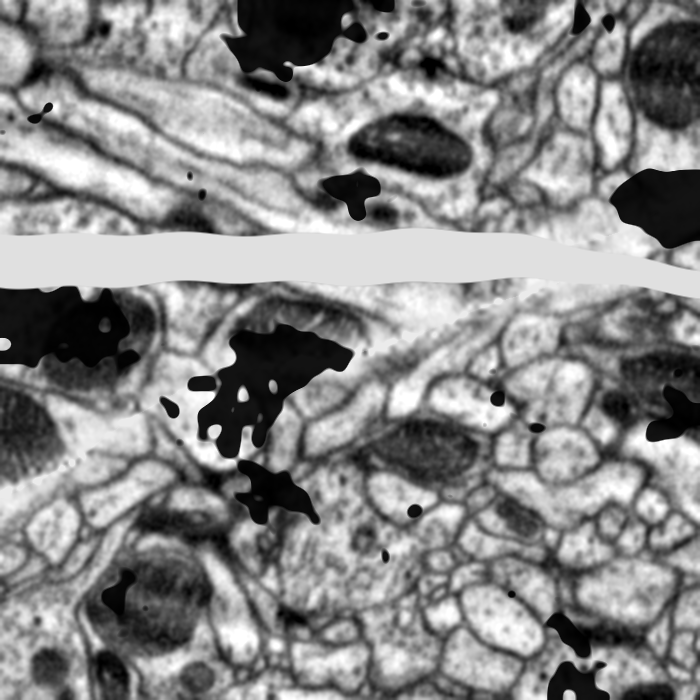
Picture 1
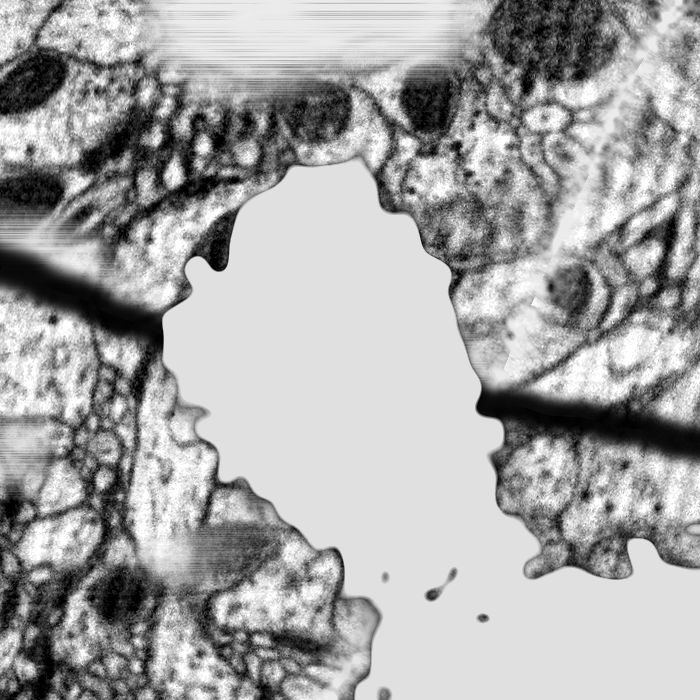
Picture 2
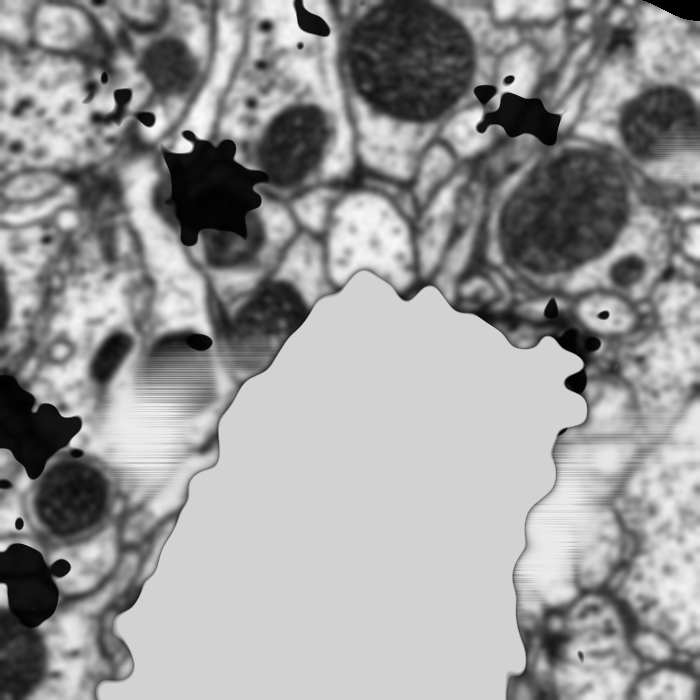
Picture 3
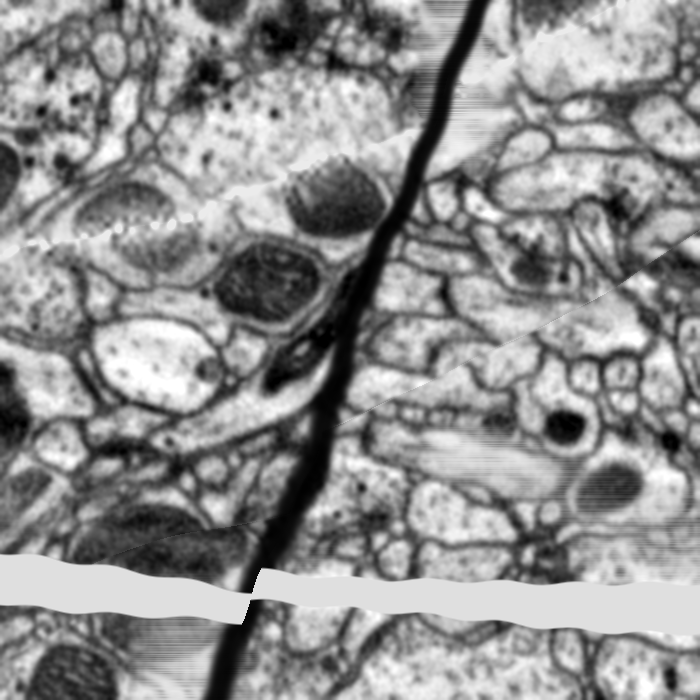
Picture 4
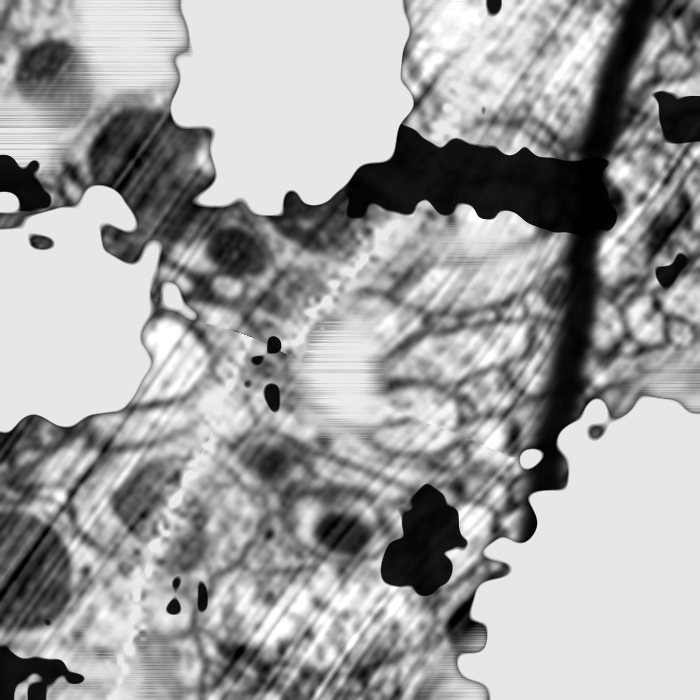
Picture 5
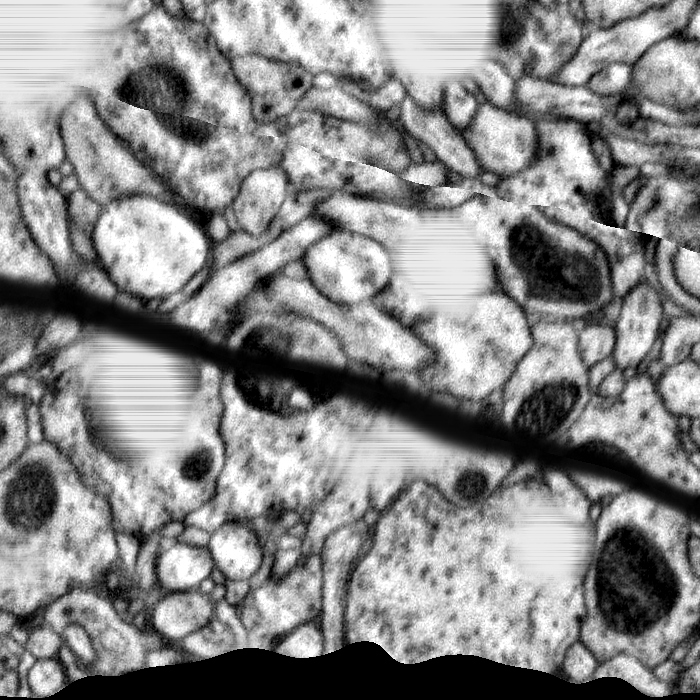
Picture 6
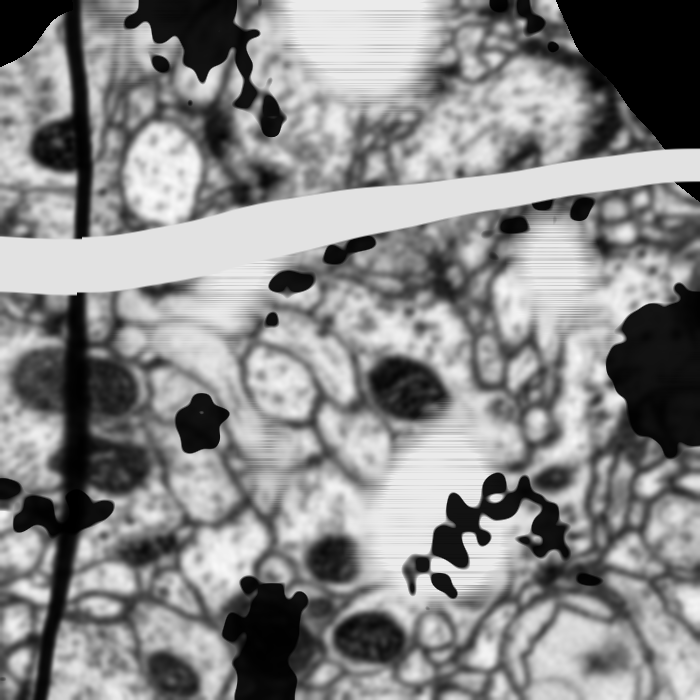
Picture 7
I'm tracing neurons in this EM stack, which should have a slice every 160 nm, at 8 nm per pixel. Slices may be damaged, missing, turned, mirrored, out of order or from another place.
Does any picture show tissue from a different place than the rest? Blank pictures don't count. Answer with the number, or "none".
2

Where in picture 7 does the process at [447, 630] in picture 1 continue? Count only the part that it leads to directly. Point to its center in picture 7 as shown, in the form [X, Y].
[100, 607]

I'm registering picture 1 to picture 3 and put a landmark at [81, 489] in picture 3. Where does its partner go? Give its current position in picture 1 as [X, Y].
[494, 136]

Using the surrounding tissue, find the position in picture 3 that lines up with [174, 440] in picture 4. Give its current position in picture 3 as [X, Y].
[436, 244]

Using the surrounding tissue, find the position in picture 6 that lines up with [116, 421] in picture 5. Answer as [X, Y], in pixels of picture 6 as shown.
[136, 191]

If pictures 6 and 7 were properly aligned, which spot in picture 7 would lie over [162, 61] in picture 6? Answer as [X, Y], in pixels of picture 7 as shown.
[327, 116]

